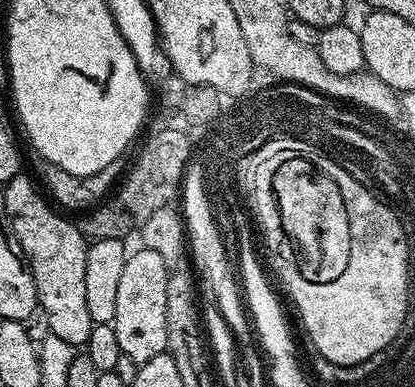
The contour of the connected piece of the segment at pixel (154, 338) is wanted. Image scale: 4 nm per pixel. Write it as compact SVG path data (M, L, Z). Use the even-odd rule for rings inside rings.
M144 248L132 249L127 255L125 260L125 273L121 276L121 285L117 288L117 316L113 323L115 331L117 332L117 344L121 344L121 352L125 356L129 356L129 360L133 360L136 364L142 364L153 360L153 356L161 356L167 353L167 329L165 328L165 288L167 287L167 275L169 273L169 267L165 264L165 260L161 260L160 256L157 256L156 252L146 250Z

